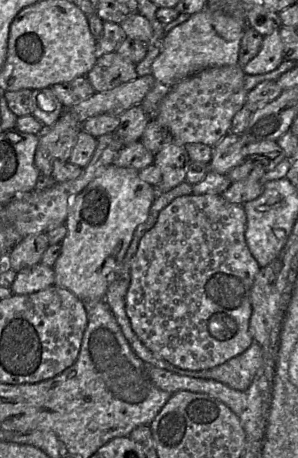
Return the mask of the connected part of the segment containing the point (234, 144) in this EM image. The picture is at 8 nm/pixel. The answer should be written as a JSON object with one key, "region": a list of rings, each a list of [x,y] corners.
{"region":[[[229,132],[213,147],[210,171],[227,174],[244,160],[242,149],[245,145],[241,134]]]}

